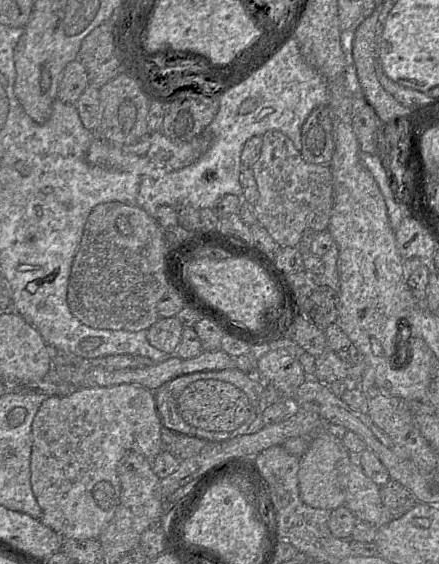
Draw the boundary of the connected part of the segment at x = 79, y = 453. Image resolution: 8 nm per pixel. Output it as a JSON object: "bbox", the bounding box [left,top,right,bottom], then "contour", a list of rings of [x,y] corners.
{"bbox":[31,383,162,539],"contour":[[[123,383],[110,387],[87,387],[67,396],[47,397],[40,405],[32,423],[31,486],[33,494],[42,510],[41,522],[57,532],[62,538],[89,539],[98,538],[103,529],[112,520],[120,502],[121,483],[118,465],[127,452],[138,452],[152,461],[162,451],[162,421],[156,408],[155,393],[143,386]]]}

